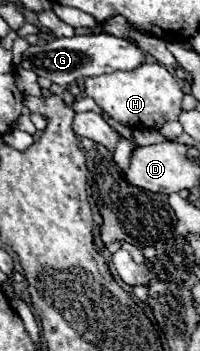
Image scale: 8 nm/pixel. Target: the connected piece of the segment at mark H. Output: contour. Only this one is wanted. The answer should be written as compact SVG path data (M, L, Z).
M145 62L135 70L117 70L105 76L87 78L85 94L91 96L113 120L131 128L145 126L155 130L169 120L177 120L177 116L181 114L183 100L183 92L173 74L169 74L167 68L157 62Z

